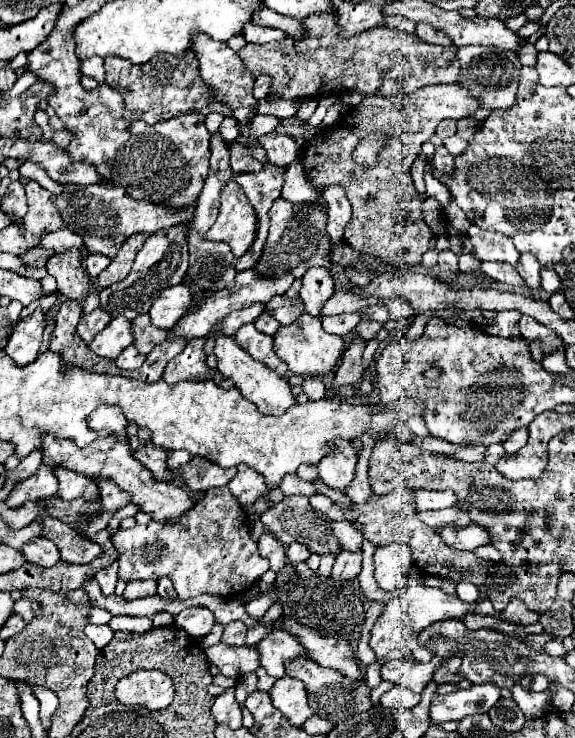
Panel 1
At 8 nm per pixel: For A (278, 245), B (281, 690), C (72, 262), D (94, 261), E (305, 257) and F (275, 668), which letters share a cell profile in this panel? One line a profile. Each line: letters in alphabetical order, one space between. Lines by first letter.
A E
B
C
D
F

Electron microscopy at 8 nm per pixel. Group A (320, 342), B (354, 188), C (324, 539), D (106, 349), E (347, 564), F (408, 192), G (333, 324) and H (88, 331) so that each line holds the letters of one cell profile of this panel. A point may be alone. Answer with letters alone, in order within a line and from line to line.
A
B F
C
D
E
G
H

